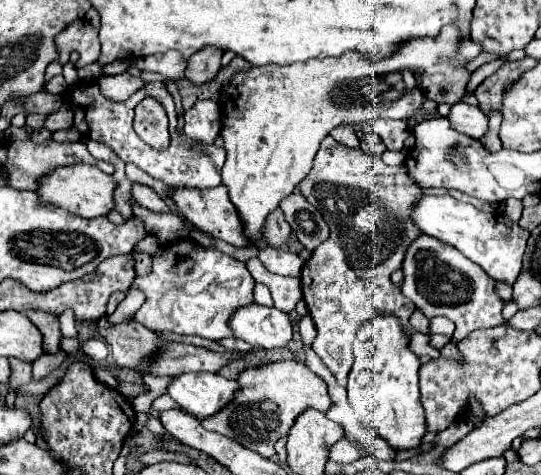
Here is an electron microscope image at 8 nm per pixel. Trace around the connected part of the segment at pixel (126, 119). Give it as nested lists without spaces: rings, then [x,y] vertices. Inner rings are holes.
[[[156,81],[156,83],[148,83],[144,89],[140,89],[138,93],[134,93],[130,99],[126,99],[124,103],[114,103],[112,109],[110,103],[98,93],[96,83],[80,83],[68,89],[70,95],[70,109],[74,111],[74,127],[80,133],[86,133],[88,137],[94,137],[96,141],[102,141],[106,145],[110,145],[114,149],[114,153],[124,161],[124,163],[134,163],[136,167],[140,167],[142,171],[146,171],[150,177],[164,181],[170,187],[192,187],[192,189],[212,189],[222,185],[222,165],[226,159],[226,151],[216,145],[202,145],[194,139],[190,139],[186,133],[178,131],[178,121],[176,121],[176,109],[174,109],[174,101],[170,97],[170,93],[166,91],[164,83]],[[144,97],[154,97],[158,103],[162,103],[162,107],[168,113],[168,121],[170,121],[170,147],[168,149],[154,149],[148,143],[142,143],[142,139],[136,135],[132,121],[134,121],[134,107],[144,99]]]

